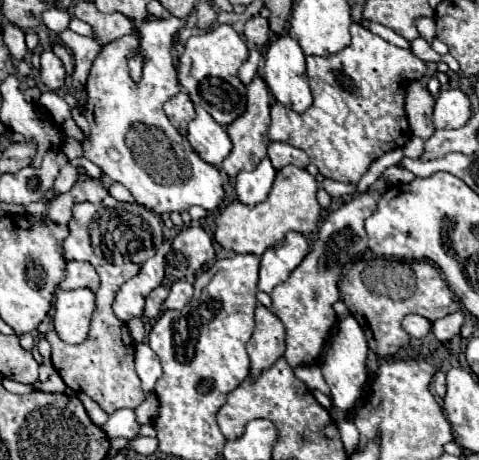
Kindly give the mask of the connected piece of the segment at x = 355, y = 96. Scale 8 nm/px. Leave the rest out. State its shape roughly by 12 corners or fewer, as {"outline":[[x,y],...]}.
{"outline":[[356,23],[306,57],[314,103],[268,139],[356,185],[410,139],[412,51]]}

